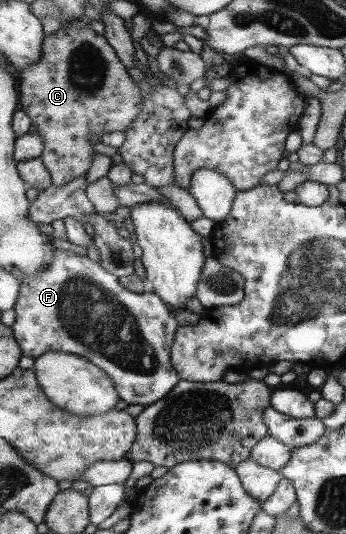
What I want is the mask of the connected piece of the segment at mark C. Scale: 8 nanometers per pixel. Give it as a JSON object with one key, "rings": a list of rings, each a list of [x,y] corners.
{"rings":[[[90,26],[84,28],[59,28],[42,39],[40,58],[19,71],[18,82],[19,109],[28,116],[36,135],[42,141],[40,161],[50,176],[50,186],[64,186],[74,178],[86,175],[95,152],[88,142],[90,136],[122,132],[140,113],[143,92],[126,73],[114,49],[102,35],[97,35]]]}

